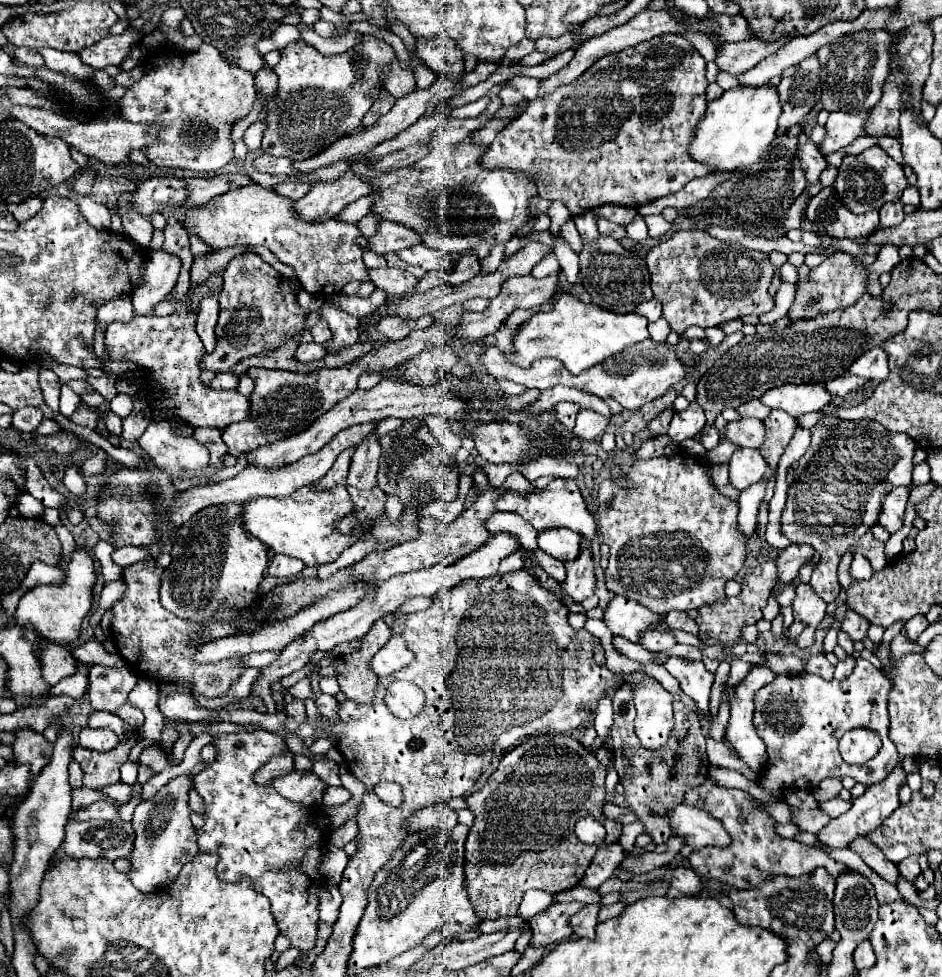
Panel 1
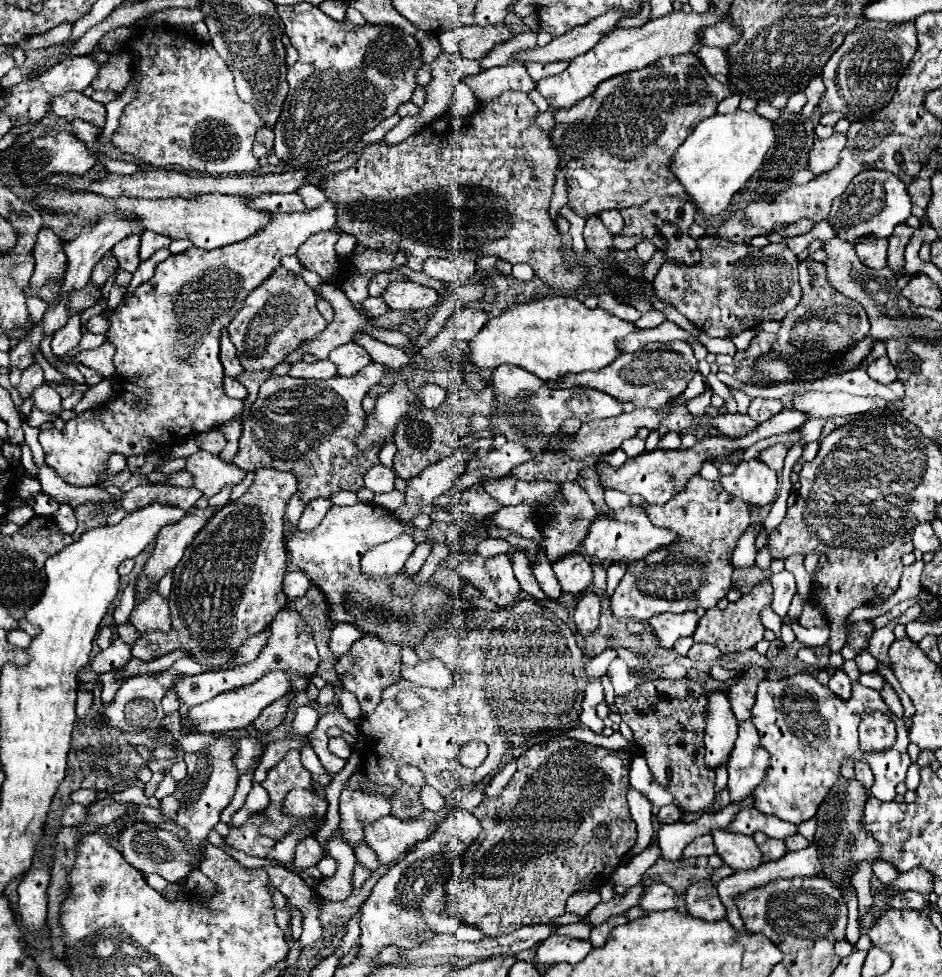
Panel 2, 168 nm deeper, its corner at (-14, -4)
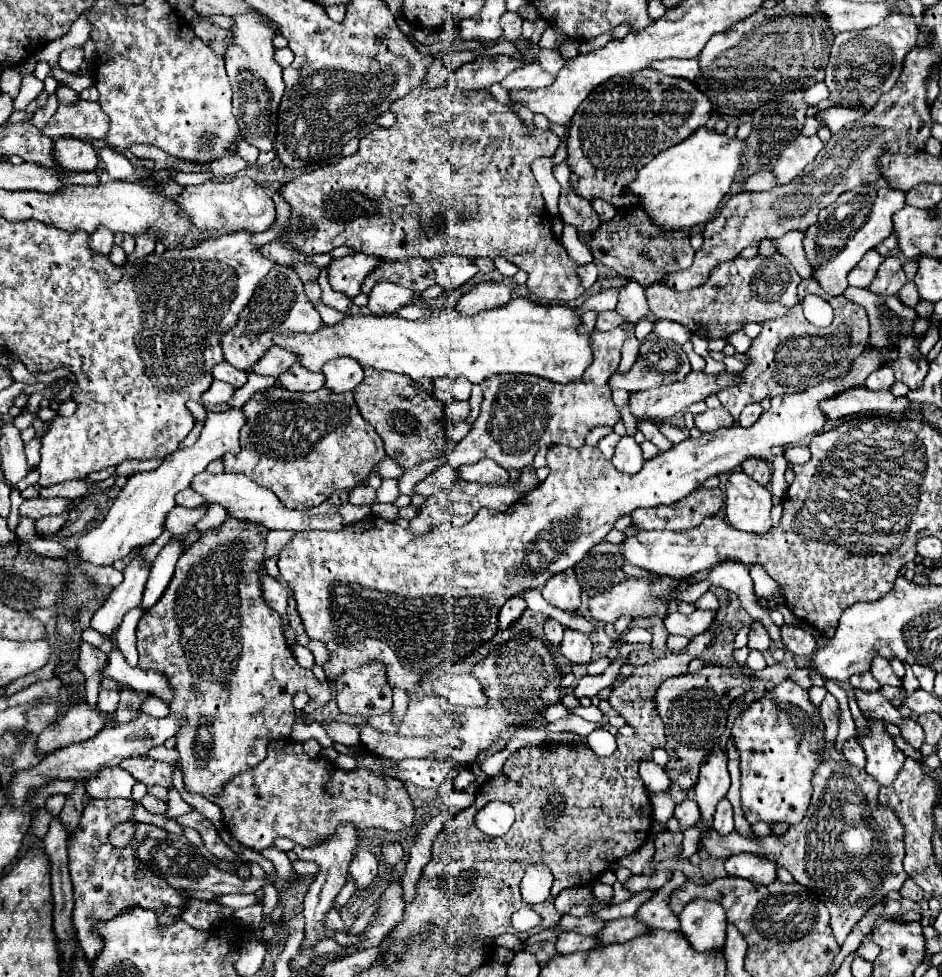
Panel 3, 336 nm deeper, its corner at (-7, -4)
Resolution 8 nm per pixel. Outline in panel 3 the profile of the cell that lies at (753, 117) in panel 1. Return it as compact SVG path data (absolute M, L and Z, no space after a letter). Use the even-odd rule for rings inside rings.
M699 127L687 141L661 151L635 177L631 191L639 195L639 205L649 217L665 229L687 229L707 223L715 217L723 197L729 193L735 173L741 165L745 141L729 137L709 127Z

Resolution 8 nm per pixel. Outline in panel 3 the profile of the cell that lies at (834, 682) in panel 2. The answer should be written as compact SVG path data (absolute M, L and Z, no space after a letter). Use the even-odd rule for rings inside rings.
M827 693L821 703L821 717L823 717L823 723L827 725L827 753L819 769L815 771L813 797L805 813L805 819L799 825L791 825L783 837L769 835L763 839L741 837L737 831L729 835L719 835L715 833L715 829L709 829L707 833L703 833L699 847L707 851L711 857L723 857L723 859L735 853L745 853L745 851L757 853L785 867L795 877L797 883L809 887L811 891L819 893L819 897L823 897L831 913L833 935L837 943L843 945L851 927L863 917L863 913L873 903L887 897L889 891L899 891L907 879L907 873L903 869L903 825L899 825L899 819L891 813L891 809L883 809L883 805L879 805L877 801L879 785L875 785L875 781L871 781L871 777L867 777L865 771L849 765L847 759L841 753L837 753L833 747L837 729L839 729L839 713L841 713L839 701L831 693Z

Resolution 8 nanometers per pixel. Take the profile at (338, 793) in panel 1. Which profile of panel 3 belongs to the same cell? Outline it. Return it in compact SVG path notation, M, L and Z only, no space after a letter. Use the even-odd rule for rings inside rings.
M361 849L355 855L355 859L349 865L349 873L355 879L357 889L363 889L363 887L367 887L373 881L373 877L377 875L377 867L379 867L379 857L373 851Z

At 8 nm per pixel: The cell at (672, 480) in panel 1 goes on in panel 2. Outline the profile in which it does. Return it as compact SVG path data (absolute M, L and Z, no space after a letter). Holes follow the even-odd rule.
M694 475L682 493L674 495L666 505L650 505L648 513L656 527L676 531L680 539L670 547L650 553L640 563L628 565L626 575L610 597L614 617L648 621L660 613L716 607L732 585L732 551L740 535L750 527L750 505L742 499L732 499L720 483Z

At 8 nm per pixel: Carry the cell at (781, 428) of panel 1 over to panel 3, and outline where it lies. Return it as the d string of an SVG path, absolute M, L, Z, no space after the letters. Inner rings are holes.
M749 457L747 461L741 463L741 469L753 477L759 485L767 485L771 481L771 469L767 465L767 461L763 459L757 459L757 457Z

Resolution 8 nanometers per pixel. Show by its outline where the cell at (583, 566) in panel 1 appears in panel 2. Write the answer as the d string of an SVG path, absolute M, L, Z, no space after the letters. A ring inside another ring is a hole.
M582 593L576 601L574 611L574 623L582 637L592 635L598 629L598 617L600 617L600 599L594 593Z

